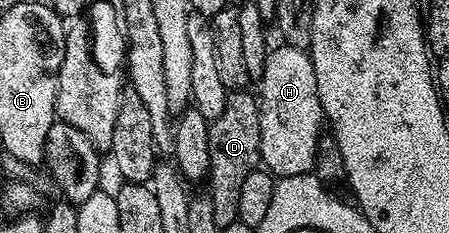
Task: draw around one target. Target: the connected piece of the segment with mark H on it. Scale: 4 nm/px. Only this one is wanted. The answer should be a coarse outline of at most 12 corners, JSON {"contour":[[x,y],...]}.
{"contour":[[279,44],[257,86],[262,165],[312,173],[325,119],[310,53]]}

